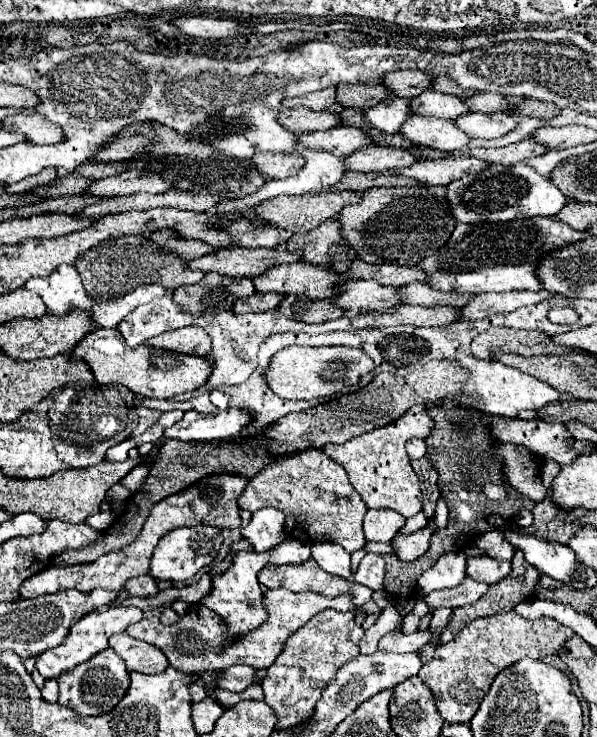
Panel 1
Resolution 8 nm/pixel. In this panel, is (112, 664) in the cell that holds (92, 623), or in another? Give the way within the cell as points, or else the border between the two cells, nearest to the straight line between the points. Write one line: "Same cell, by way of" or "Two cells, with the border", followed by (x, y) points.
Two cells, with the border (57, 679), (61, 674), (73, 670), (75, 666), (86, 662), (89, 658), (96, 656), (108, 647)

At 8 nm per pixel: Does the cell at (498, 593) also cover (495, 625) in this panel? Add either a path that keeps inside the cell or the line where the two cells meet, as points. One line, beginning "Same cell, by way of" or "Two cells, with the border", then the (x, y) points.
Two cells, with the border (439, 645), (451, 643), (451, 640), (454, 640), (455, 636), (463, 628), (466, 628), (467, 624), (471, 623), (471, 620), (514, 611)

